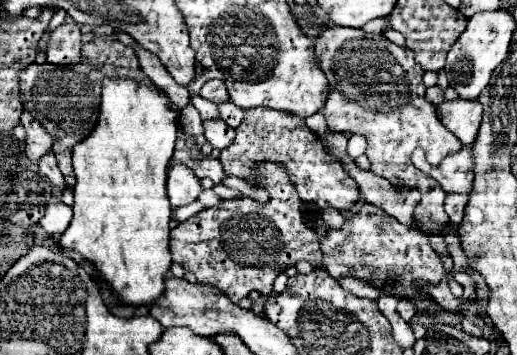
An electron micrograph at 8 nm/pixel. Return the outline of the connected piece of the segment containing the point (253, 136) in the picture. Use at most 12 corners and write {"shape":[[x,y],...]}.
{"shape":[[246,110],[228,176],[286,168],[302,202],[350,210],[360,188],[298,116]]}

